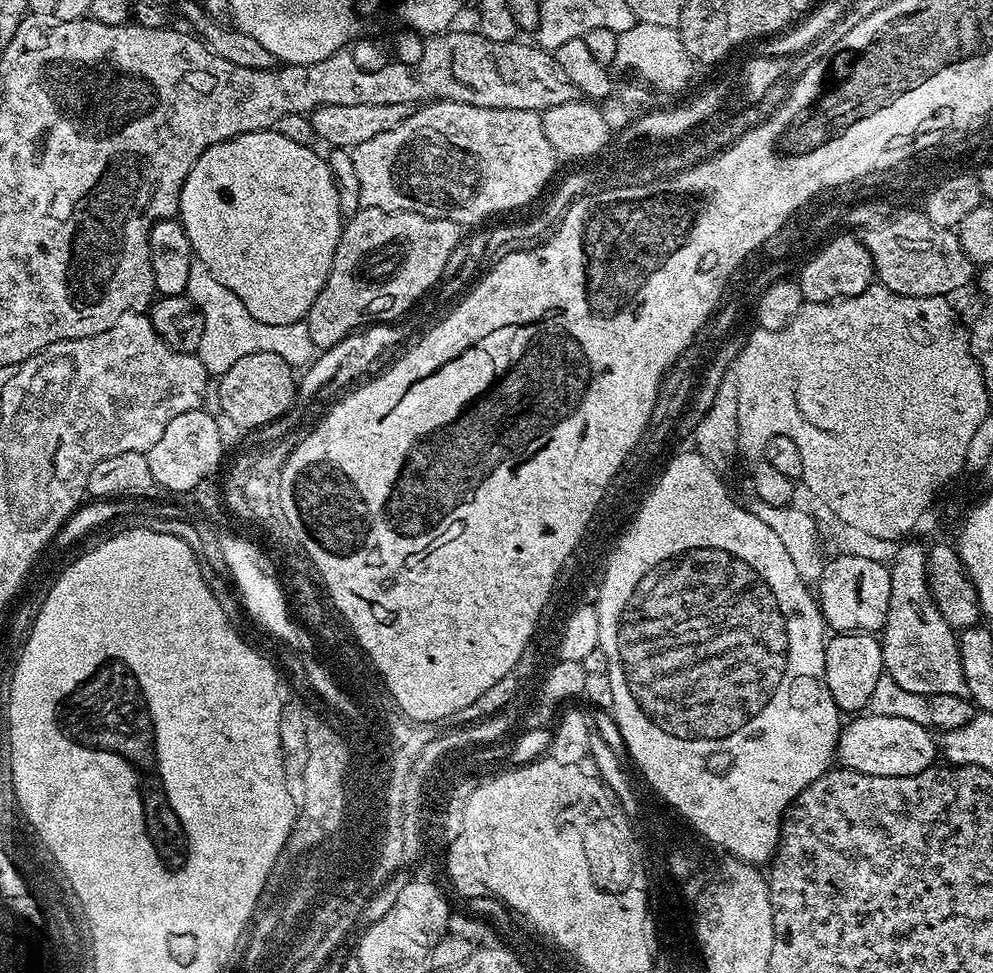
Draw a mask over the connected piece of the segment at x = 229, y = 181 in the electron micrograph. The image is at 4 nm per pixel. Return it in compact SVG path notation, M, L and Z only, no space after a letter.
M280 130L267 132L251 132L230 138L221 144L215 144L204 152L204 157L192 168L191 174L185 181L185 189L181 193L178 209L179 219L188 231L193 253L197 257L205 256L208 264L217 272L219 283L227 285L232 292L243 300L252 315L257 316L267 324L299 324L305 319L304 315L312 308L312 303L320 296L320 291L328 284L328 275L332 272L332 263L336 260L336 251L340 248L340 239L345 239L344 208L340 205L340 188L338 176L332 173L332 168L315 152L308 148L307 143L294 140Z

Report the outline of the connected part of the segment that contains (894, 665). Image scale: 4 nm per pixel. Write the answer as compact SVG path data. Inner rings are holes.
M920 544L899 545L900 553L896 561L891 561L892 584L902 584L904 600L896 612L896 602L890 602L888 620L882 629L884 662L889 677L893 676L899 687L919 696L933 697L938 694L958 694L968 696L968 679L963 670L960 657L960 641L957 633L942 616L936 599L932 596L930 583L930 560L926 548ZM912 674L918 674L922 680L910 680Z

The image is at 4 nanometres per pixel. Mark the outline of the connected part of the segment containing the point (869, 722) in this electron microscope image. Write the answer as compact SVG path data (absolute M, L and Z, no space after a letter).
M860 714L843 725L840 738L836 743L836 753L841 765L852 768L862 774L878 774L879 776L913 776L933 767L938 760L938 740L928 733L929 729L918 722L910 722L910 718L894 718L879 714Z

